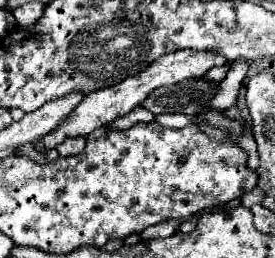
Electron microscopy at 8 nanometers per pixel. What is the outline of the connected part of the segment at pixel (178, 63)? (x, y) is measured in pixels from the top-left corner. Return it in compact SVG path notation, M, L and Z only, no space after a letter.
M182 49L182 51L174 51L174 53L168 53L168 55L162 55L158 57L148 69L140 71L138 75L134 77L128 77L124 79L122 83L114 85L114 87L106 87L98 93L90 93L84 97L82 103L78 103L78 107L56 127L56 131L50 131L46 133L44 137L40 137L38 141L34 141L34 149L40 153L40 155L46 155L48 149L56 149L58 143L62 143L62 139L66 137L78 137L78 135L88 135L90 131L96 131L100 127L104 127L108 121L120 117L120 115L126 115L130 113L136 105L140 105L146 95L150 95L150 91L154 91L156 87L162 87L162 85L172 85L172 83L178 83L178 81L184 81L184 79L192 79L192 77L202 77L206 75L212 67L216 65L224 65L226 59L214 51L196 51L196 49Z

